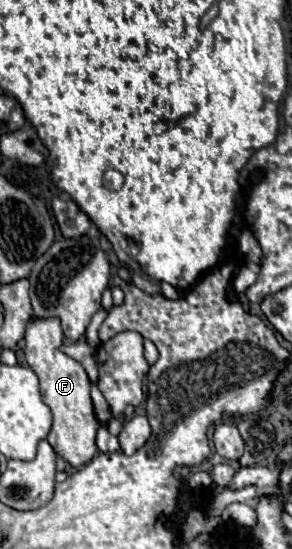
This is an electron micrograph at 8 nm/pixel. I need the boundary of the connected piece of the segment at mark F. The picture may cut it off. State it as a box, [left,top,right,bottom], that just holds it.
[23,318,99,468]

